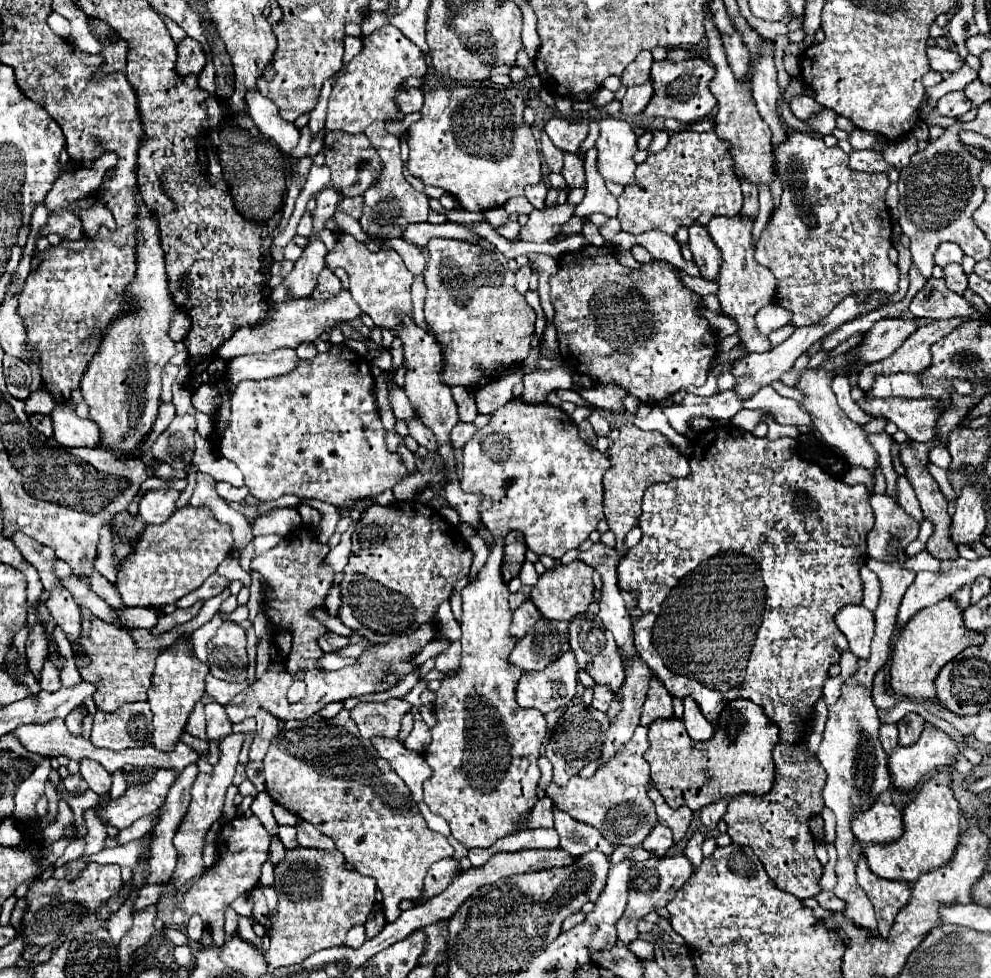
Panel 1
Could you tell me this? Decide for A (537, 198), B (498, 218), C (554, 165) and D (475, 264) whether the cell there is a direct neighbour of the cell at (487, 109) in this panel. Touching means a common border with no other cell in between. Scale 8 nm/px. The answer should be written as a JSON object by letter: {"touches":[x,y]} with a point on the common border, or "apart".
{"A":{"touches":[530,184]},"B":{"touches":[493,207]},"C":{"touches":[539,147]},"D":"apart"}

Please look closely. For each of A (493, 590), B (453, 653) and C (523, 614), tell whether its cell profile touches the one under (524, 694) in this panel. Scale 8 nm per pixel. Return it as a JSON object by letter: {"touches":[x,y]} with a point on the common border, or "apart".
{"A":{"touches":[518,702]},"B":"apart","C":"apart"}

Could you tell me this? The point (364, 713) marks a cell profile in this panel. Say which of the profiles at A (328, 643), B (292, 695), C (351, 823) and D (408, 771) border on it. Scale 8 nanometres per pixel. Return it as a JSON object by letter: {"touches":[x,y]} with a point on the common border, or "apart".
{"A":"apart","B":"apart","C":{"touches":[357,726]},"D":{"touches":[384,737]}}

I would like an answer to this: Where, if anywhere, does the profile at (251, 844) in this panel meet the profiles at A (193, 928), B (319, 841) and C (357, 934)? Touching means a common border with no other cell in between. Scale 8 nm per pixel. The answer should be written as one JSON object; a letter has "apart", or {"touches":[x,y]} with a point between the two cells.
{"A":{"touches":[200,918]},"B":"apart","C":"apart"}

